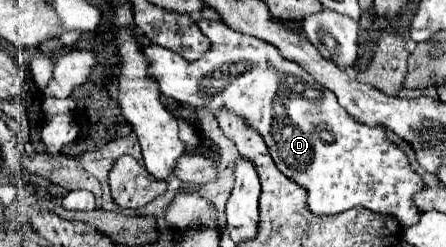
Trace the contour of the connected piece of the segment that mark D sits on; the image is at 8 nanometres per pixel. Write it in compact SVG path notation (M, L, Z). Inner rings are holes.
M220 20L202 22L200 26L202 26L202 32L204 32L204 34L208 36L208 40L210 40L210 48L208 48L206 54L202 54L202 56L200 56L198 60L194 60L194 62L182 60L182 56L180 56L178 52L172 52L172 50L168 50L168 48L164 48L164 46L156 46L156 44L150 46L150 50L148 50L148 52L152 52L152 54L144 52L144 54L148 56L150 62L148 72L150 72L152 78L158 80L160 92L162 92L164 96L170 96L170 98L174 98L174 100L178 100L178 102L182 102L182 104L190 104L190 106L200 108L200 110L208 110L210 114L218 114L218 110L228 108L228 110L232 110L236 116L244 118L244 122L248 122L248 126L252 126L252 128L264 138L266 146L268 146L268 150L270 150L270 156L272 156L272 160L276 162L278 170L280 170L282 174L286 174L290 180L300 182L300 184L308 190L308 206L310 206L310 210L312 210L314 214L318 214L318 216L320 216L320 214L324 214L324 216L328 216L328 214L340 214L340 212L350 210L350 208L354 208L354 206L364 206L364 208L368 208L368 210L372 210L372 212L378 212L378 214L392 214L392 216L400 218L400 224L402 224L402 226L412 226L412 224L416 224L416 222L420 220L420 212L418 212L418 208L414 206L412 196L414 196L418 190L424 190L426 186L422 184L422 178L410 168L410 162L408 162L408 158L404 156L404 152L402 152L396 144L392 144L392 142L386 138L386 130L382 130L382 128L370 128L370 126L364 126L364 124L356 122L356 120L338 104L336 96L334 96L328 88L320 86L320 84L318 84L312 76L308 76L308 72L302 70L296 62L282 58L280 52L276 50L276 46L270 46L268 42L264 42L264 40L260 40L260 38L240 34L238 30L228 28L228 26L226 26L224 22L220 22ZM208 80L228 80L228 82L226 82L224 86L216 86L214 92L210 94L210 92L208 92Z

